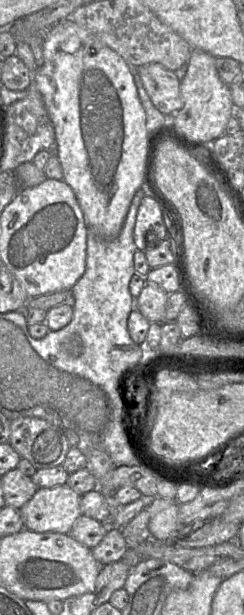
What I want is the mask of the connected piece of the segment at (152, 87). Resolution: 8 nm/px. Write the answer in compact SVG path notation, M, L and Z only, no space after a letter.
M159 63L138 67L138 74L154 106L165 116L172 117L182 107L180 81L174 71Z

